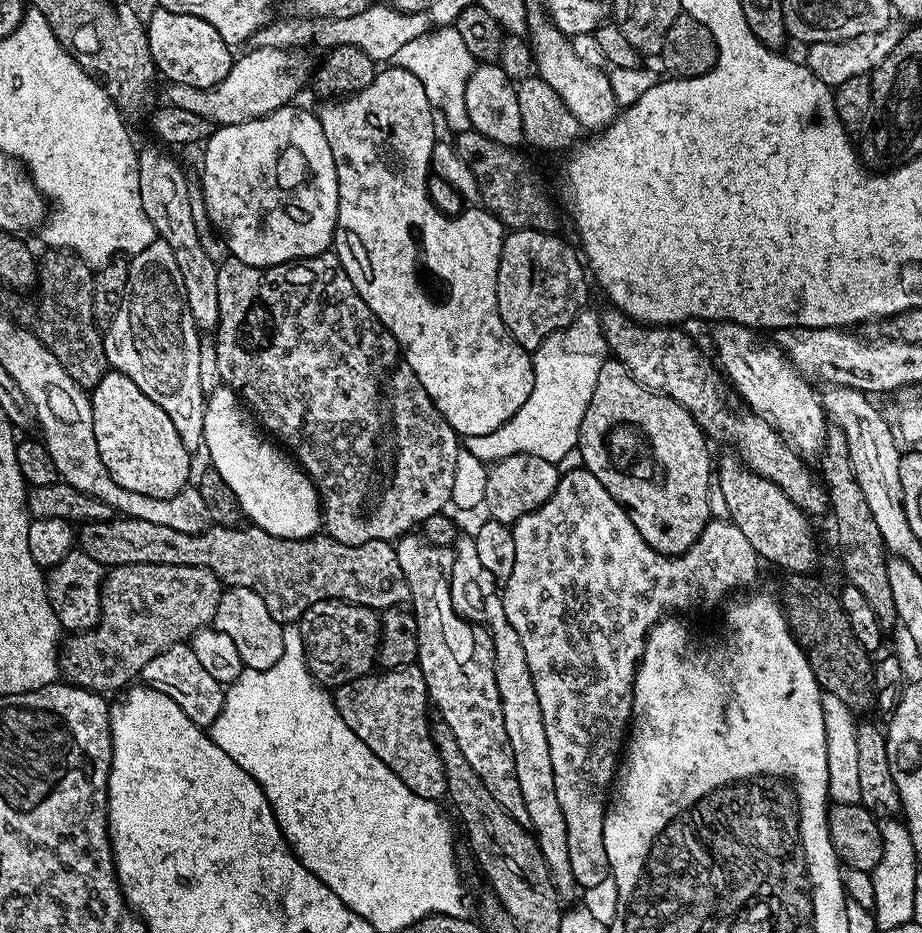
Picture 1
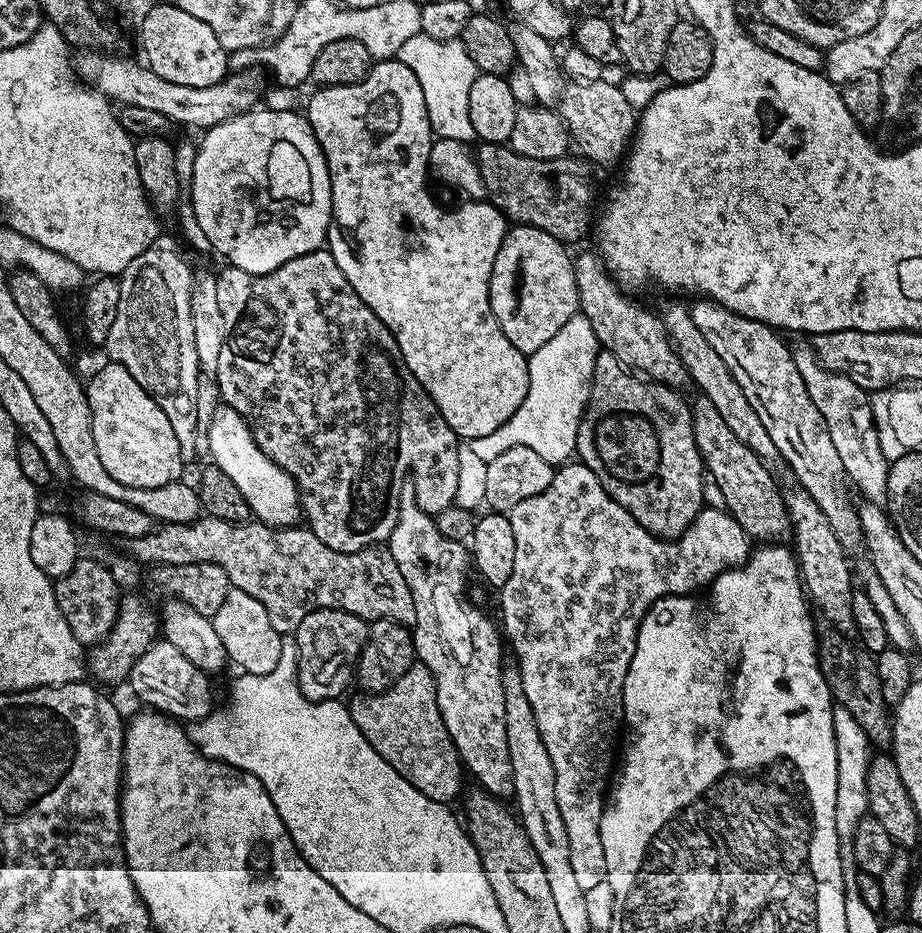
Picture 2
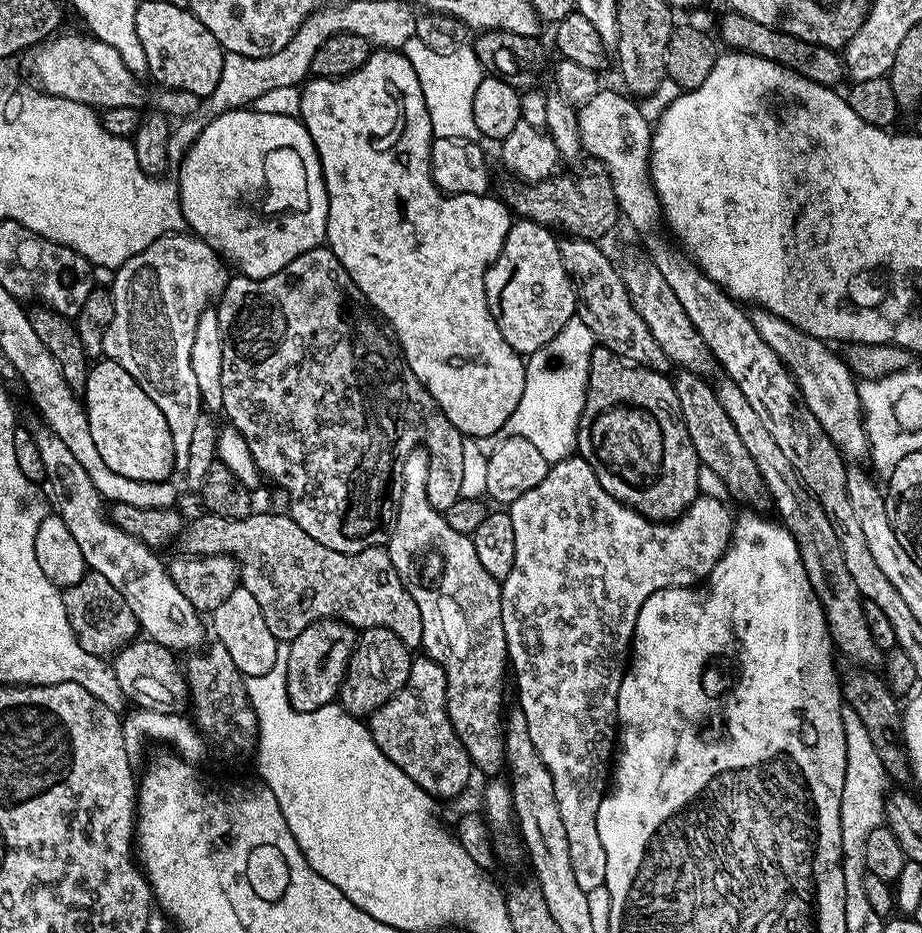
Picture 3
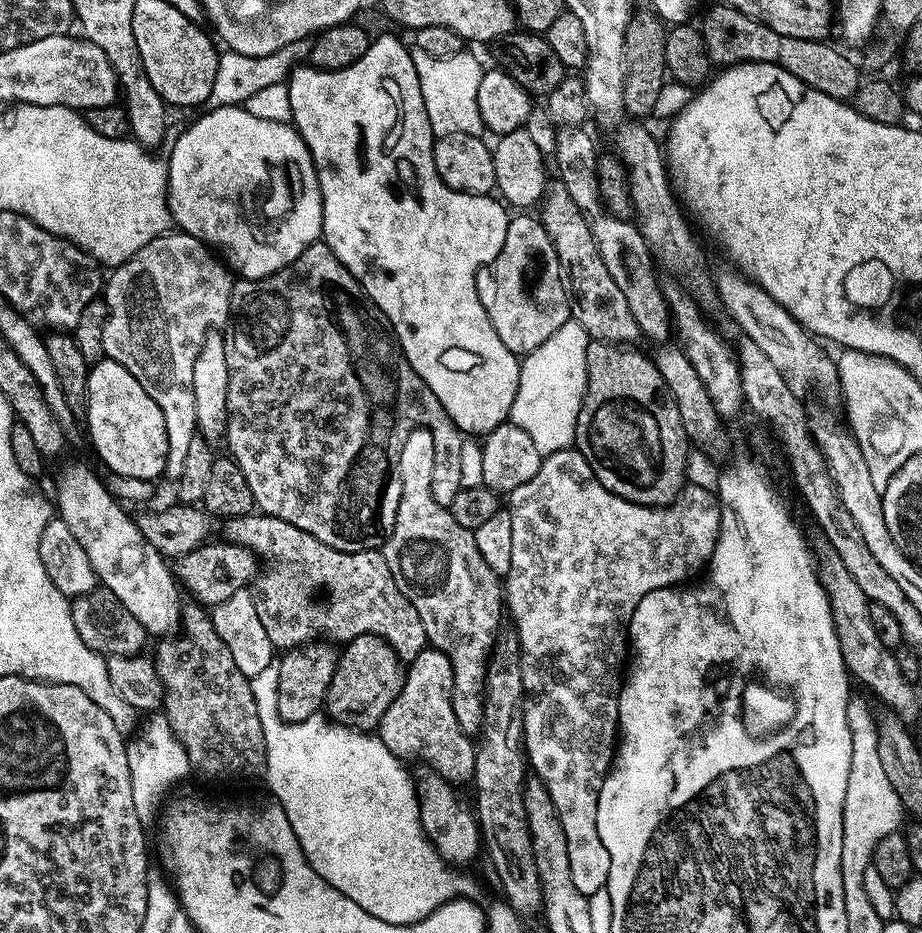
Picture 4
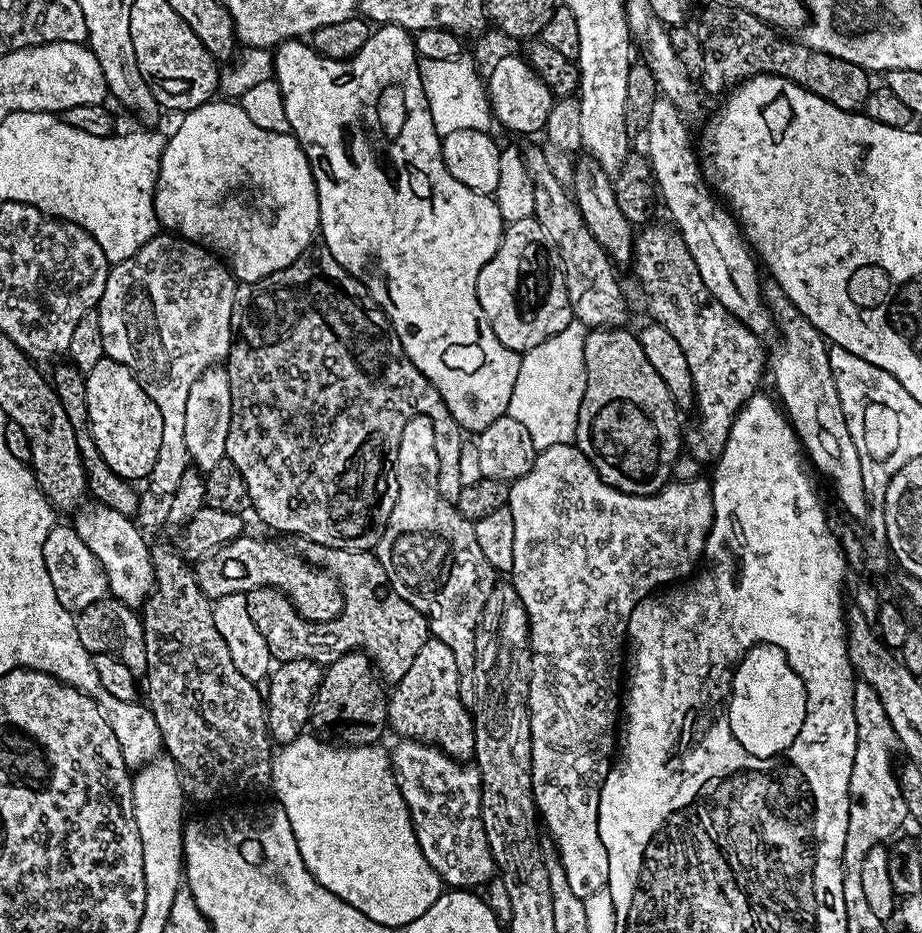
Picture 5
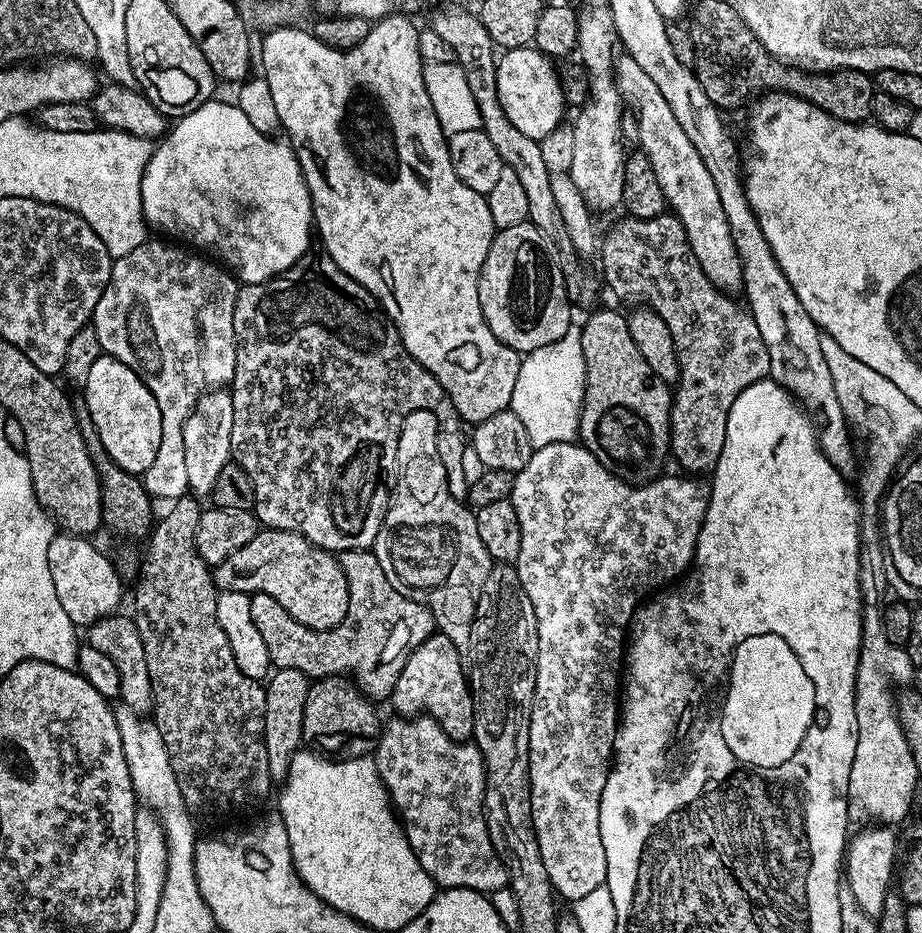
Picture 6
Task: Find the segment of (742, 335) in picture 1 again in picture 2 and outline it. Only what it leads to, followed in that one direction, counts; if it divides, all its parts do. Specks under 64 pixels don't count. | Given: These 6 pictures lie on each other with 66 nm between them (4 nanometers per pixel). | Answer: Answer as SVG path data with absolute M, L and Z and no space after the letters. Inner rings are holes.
M696 298L696 301L691 301L690 311L694 318L694 326L702 330L702 338L706 338L706 342L710 342L710 347L717 352L718 358L726 362L726 370L730 370L734 382L742 386L742 394L746 394L750 406L754 406L758 418L762 418L762 426L766 426L766 434L770 434L770 442L778 446L782 458L792 469L793 475L810 494L810 498L818 502L822 514L826 514L826 519L834 530L834 538L842 542L845 552L849 554L855 554L859 549L861 551L864 531L861 530L857 507L854 504L852 506L848 492L844 489L846 477L842 458L838 458L838 450L834 450L834 441L830 438L830 430L826 430L826 422L822 414L818 414L818 406L814 406L814 402L810 402L810 394L806 394L806 382L802 382L802 374L798 374L798 366L792 357L792 348L784 345L785 337L770 325L751 320L742 314L734 314L734 310L726 310L726 306L707 298Z

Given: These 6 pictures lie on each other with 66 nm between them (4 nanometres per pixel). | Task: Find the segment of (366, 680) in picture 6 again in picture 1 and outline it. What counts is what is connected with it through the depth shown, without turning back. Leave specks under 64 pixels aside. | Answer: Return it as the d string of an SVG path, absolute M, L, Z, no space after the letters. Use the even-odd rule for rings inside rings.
M126 516L79 525L78 548L105 566L161 564L205 568L219 578L221 585L249 588L258 594L258 598L266 602L270 618L277 620L281 626L295 625L307 608L323 600L347 600L350 604L361 604L377 610L399 608L407 605L410 600L406 574L402 574L402 566L398 566L395 547L386 540L366 542L362 546L346 546L327 534L309 536L307 540L283 540L255 526L209 526L198 534L186 534L170 526L158 526L158 522L142 522L133 516Z

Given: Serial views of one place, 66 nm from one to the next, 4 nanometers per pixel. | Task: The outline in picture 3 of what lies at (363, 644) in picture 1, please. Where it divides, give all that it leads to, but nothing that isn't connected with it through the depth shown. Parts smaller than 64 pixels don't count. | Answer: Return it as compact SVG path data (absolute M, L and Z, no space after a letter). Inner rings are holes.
M319 620L306 626L306 630L298 634L298 638L290 641L287 645L286 682L288 697L294 710L313 712L337 699L340 683L348 673L348 663L356 645L357 635L357 629L342 620Z

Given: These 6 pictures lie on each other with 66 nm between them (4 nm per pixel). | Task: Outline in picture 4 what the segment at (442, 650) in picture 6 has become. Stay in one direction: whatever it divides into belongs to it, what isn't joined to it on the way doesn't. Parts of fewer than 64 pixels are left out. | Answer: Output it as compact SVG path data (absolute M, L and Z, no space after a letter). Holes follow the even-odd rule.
M431 646L423 648L418 654L418 658L414 658L407 665L402 690L398 694L398 698L394 698L394 702L390 702L390 710L386 710L386 714L382 718L378 735L382 743L395 754L397 761L421 760L424 766L438 773L442 778L446 778L446 782L457 786L471 785L476 774L477 745L474 743L473 737L462 730L462 726L454 714L453 690L454 670L450 666L450 658L446 658L446 654L437 648Z

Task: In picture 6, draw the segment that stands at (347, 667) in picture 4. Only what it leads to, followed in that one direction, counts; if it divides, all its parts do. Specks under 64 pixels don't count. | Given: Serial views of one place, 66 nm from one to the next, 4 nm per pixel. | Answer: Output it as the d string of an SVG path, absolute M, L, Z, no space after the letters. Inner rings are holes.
M347 675L313 679L308 685L306 710L302 714L303 743L308 746L316 743L315 747L324 754L339 754L344 758L367 756L375 749L382 731L382 719L376 713L376 708L377 705L363 695Z

